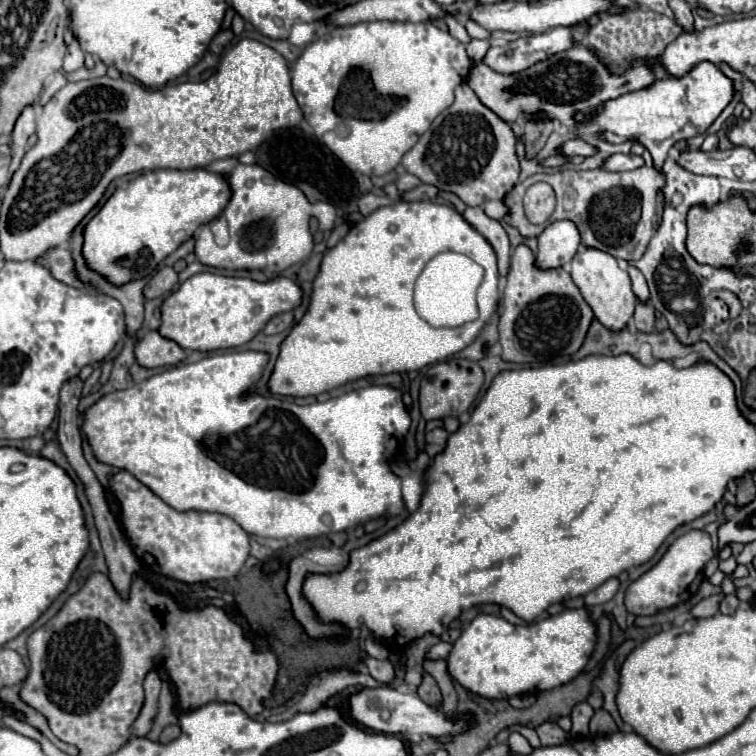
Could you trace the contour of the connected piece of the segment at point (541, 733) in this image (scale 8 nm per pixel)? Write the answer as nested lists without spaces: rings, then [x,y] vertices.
[[[542,723],[536,727],[536,733],[542,745],[560,745],[568,741],[568,733],[564,733],[556,723]]]

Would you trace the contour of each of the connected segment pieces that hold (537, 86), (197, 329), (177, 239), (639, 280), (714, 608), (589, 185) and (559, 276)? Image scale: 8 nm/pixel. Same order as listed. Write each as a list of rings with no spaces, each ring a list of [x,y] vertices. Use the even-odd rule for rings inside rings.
[[[576,45],[568,51],[562,51],[560,55],[554,55],[544,63],[536,63],[536,67],[530,67],[528,71],[516,75],[500,75],[480,61],[472,65],[472,71],[466,79],[466,83],[478,95],[478,99],[508,123],[516,121],[520,111],[526,115],[544,111],[548,117],[556,117],[560,123],[572,129],[576,127],[572,119],[576,111],[584,111],[586,115],[590,115],[600,103],[614,99],[616,95],[648,87],[648,83],[652,81],[654,73],[648,65],[644,65],[644,61],[632,63],[632,69],[626,71],[626,75],[622,77],[608,75],[608,71],[604,71],[604,65],[584,45]]]
[[[198,273],[186,279],[174,293],[170,293],[160,307],[158,333],[164,339],[176,341],[182,349],[192,351],[216,351],[234,349],[248,343],[270,317],[292,311],[302,297],[302,289],[286,279],[278,277],[270,283],[258,283],[244,277],[224,277],[216,273]]]
[[[158,169],[138,175],[128,187],[116,187],[112,197],[86,223],[82,257],[88,269],[120,287],[144,279],[176,251],[192,233],[218,217],[230,199],[230,187],[222,175],[204,169]]]
[[[630,265],[626,267],[626,271],[628,271],[630,279],[632,279],[632,291],[634,291],[634,295],[638,297],[638,301],[646,303],[650,299],[650,293],[648,293],[648,285],[646,285],[644,275],[640,275],[640,271],[636,267],[630,267]]]
[[[722,593],[720,595],[712,595],[712,597],[706,597],[706,599],[702,599],[698,605],[694,605],[692,607],[692,617],[696,617],[696,619],[700,619],[700,617],[712,617],[712,615],[716,615],[718,613],[718,605],[720,605],[720,601],[722,601]]]
[[[646,165],[634,171],[624,171],[624,173],[610,173],[602,169],[592,169],[592,171],[562,169],[552,175],[538,173],[518,183],[516,187],[512,187],[512,191],[504,197],[504,203],[510,209],[504,215],[504,221],[516,227],[524,239],[530,239],[530,237],[538,237],[544,231],[544,227],[550,225],[552,221],[570,219],[578,225],[584,247],[600,249],[616,259],[636,261],[644,255],[654,235],[654,211],[658,203],[658,191],[662,187],[664,187],[664,175],[656,171],[654,167],[646,167]],[[538,181],[552,185],[556,193],[556,209],[544,225],[532,225],[526,219],[524,209],[522,209],[524,191]]]
[[[520,245],[512,253],[508,271],[508,285],[504,289],[504,311],[498,323],[498,343],[502,345],[502,359],[512,363],[560,363],[564,357],[574,355],[588,327],[594,321],[594,313],[582,299],[570,273],[564,269],[540,271],[534,267],[534,253]]]

